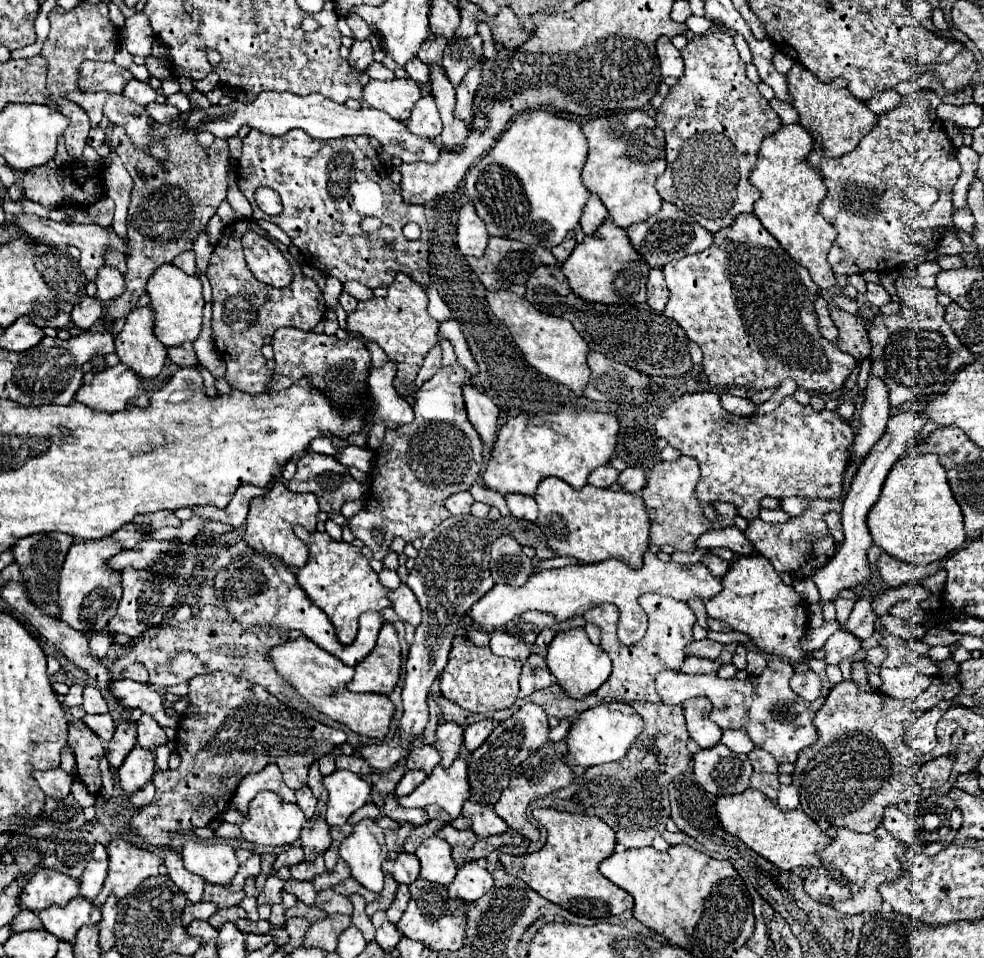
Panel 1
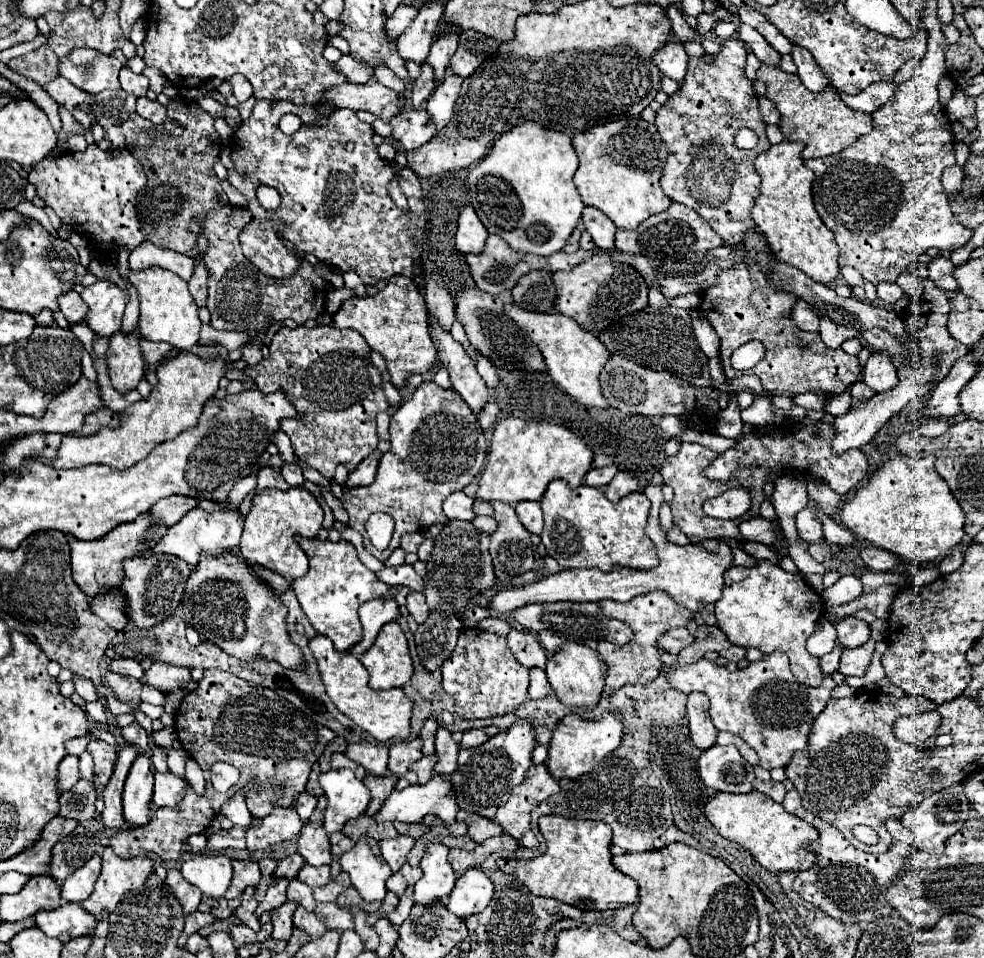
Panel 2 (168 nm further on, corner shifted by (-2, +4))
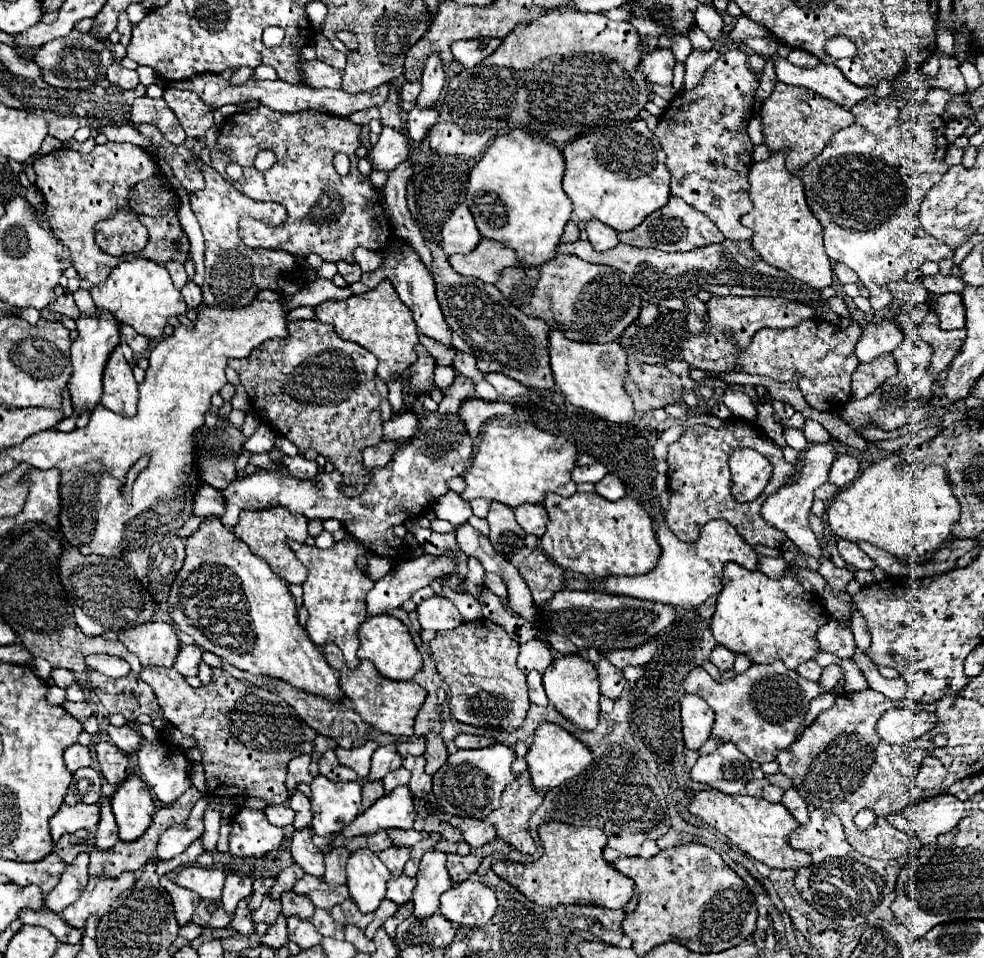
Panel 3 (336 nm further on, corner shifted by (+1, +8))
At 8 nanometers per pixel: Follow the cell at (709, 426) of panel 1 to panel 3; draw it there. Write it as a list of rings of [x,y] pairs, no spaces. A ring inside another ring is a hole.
[[[841,454],[832,464],[829,472],[829,482],[835,484],[837,488],[845,488],[847,484],[851,484],[857,476],[859,468],[857,468],[857,458],[851,454]]]

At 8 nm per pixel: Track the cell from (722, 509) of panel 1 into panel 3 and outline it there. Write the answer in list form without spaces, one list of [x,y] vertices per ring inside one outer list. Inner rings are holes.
[[[733,422],[731,426],[723,426],[719,430],[713,430],[705,424],[693,426],[689,428],[677,442],[673,442],[669,446],[669,510],[665,512],[667,524],[669,528],[675,532],[675,536],[683,542],[695,542],[699,538],[701,528],[709,522],[709,520],[727,520],[733,528],[737,528],[739,536],[755,546],[755,544],[763,544],[763,546],[779,546],[785,538],[783,532],[775,530],[773,526],[769,526],[761,514],[759,508],[763,506],[763,500],[767,500],[767,496],[775,494],[783,484],[787,484],[793,474],[797,472],[793,464],[787,464],[783,460],[781,448],[763,434],[763,430],[759,426],[755,426],[755,422]],[[739,448],[753,448],[759,454],[763,454],[771,466],[773,466],[773,474],[771,480],[767,482],[765,490],[761,492],[761,496],[753,502],[747,504],[739,504],[733,500],[729,486],[731,486],[731,472],[729,472],[729,456],[731,452],[739,450]]]

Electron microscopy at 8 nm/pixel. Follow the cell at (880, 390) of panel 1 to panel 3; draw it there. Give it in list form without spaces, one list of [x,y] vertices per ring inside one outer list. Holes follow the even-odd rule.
[[[879,320],[863,328],[863,334],[855,346],[855,354],[861,362],[873,362],[881,354],[893,352],[903,342],[903,332],[891,320]]]

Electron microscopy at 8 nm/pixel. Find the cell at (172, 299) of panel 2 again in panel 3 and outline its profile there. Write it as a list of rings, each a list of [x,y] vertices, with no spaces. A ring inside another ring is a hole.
[[[135,258],[125,260],[119,266],[115,266],[105,280],[105,284],[93,286],[91,296],[95,300],[95,306],[101,310],[111,310],[113,316],[121,324],[133,326],[139,334],[147,338],[159,338],[169,324],[169,318],[179,318],[187,314],[187,304],[181,298],[181,292],[171,284],[169,272],[163,264],[155,264],[147,258]]]

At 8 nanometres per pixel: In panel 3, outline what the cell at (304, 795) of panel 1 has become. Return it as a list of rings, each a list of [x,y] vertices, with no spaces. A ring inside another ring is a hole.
[[[297,790],[297,792],[291,796],[289,804],[291,804],[291,808],[297,812],[293,826],[295,826],[297,830],[309,826],[309,824],[311,824],[311,802],[309,802],[309,798],[307,798],[303,792]]]

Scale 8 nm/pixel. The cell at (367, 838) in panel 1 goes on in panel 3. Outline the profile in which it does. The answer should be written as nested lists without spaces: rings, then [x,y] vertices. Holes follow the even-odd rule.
[[[367,848],[353,852],[347,860],[349,894],[363,914],[377,910],[385,898],[385,884],[389,878],[391,872],[379,856],[375,852],[367,852]]]

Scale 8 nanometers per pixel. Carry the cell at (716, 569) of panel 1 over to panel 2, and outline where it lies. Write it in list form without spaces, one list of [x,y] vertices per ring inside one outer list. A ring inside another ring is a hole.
[[[734,548],[732,554],[734,554],[732,566],[748,566],[748,568],[752,568],[752,566],[756,566],[756,562],[758,562],[754,556],[746,554],[742,548]]]

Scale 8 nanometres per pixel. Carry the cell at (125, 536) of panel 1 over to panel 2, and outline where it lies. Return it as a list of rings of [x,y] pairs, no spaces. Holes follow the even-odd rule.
[[[168,496],[168,498],[158,500],[152,506],[152,514],[154,514],[154,518],[158,522],[174,526],[182,516],[186,516],[196,506],[198,506],[196,498],[190,498],[190,496]]]

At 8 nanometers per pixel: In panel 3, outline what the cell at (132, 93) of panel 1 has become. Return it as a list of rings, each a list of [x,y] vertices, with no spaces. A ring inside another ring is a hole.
[[[111,64],[111,68],[107,68],[107,80],[111,84],[117,84],[125,90],[131,90],[131,88],[137,88],[139,86],[139,74],[135,70],[127,70],[123,68],[121,64]]]

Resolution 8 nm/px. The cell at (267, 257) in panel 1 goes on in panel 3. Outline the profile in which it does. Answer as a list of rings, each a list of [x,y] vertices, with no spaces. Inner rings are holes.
[[[257,106],[225,120],[219,134],[219,146],[223,150],[211,152],[211,166],[221,176],[225,176],[227,162],[241,164],[243,178],[233,182],[233,186],[253,200],[279,202],[289,214],[289,220],[279,228],[241,218],[239,236],[249,248],[287,250],[295,256],[315,252],[327,262],[355,262],[353,250],[359,246],[373,252],[387,248],[391,240],[391,222],[381,204],[383,188],[377,188],[369,178],[365,182],[357,168],[359,156],[355,152],[361,146],[359,124],[323,112],[305,110],[285,114],[267,106]],[[259,150],[271,150],[277,156],[277,162],[267,172],[259,172],[253,166]],[[337,152],[345,152],[351,158],[351,170],[347,176],[339,176],[333,168]]]

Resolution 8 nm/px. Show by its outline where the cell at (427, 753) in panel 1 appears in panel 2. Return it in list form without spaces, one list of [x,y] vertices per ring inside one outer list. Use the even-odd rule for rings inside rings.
[[[436,754],[434,756],[424,756],[410,766],[410,770],[414,770],[418,774],[418,784],[426,784],[432,778],[432,768],[434,768],[436,760],[438,760]]]

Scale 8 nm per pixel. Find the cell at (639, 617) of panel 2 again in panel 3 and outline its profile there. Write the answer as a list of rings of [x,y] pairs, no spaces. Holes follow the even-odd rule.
[[[599,652],[599,680],[601,680],[601,694],[613,700],[625,688],[625,676],[621,668],[615,668],[611,662],[607,662],[605,652]]]

